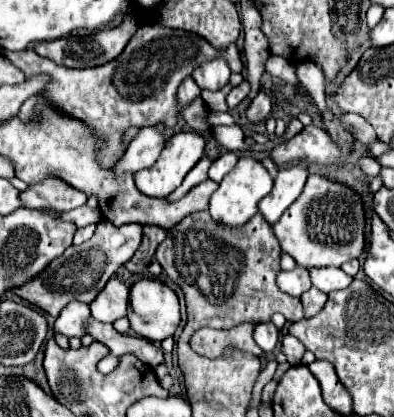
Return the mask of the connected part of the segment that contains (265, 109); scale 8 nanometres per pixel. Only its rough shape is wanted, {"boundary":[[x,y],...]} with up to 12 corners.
{"boundary":[[259,91],[247,119],[259,123],[271,115],[271,97]]}

